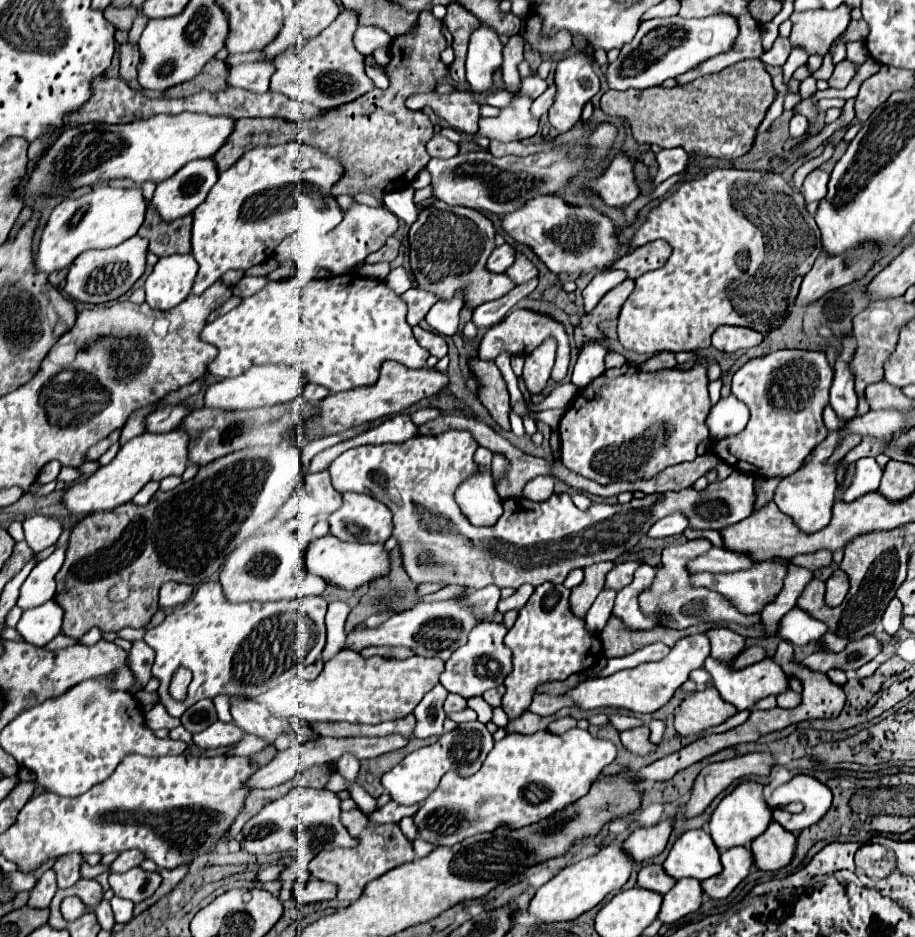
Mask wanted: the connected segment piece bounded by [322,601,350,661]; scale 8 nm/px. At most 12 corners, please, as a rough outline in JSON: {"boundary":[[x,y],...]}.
{"boundary":[[344,601],[328,605],[328,647],[322,661],[334,657],[344,643],[344,621],[350,607]]}

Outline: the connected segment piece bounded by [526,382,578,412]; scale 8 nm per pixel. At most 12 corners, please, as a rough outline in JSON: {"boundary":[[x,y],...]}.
{"boundary":[[571,382],[556,387],[529,410],[567,409],[577,397]]}

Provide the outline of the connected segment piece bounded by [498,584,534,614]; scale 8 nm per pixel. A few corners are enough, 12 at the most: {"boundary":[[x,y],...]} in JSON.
{"boundary":[[522,585],[508,599],[498,603],[498,611],[520,610],[534,588]]}

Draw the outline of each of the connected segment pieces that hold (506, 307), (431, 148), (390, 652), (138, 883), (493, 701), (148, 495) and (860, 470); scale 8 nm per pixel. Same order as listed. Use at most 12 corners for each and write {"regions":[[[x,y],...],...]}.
{"regions":[[[538,279],[516,285],[502,299],[476,307],[476,327],[496,325],[520,299],[536,289]],[[436,133],[428,141],[430,157],[450,159],[458,155],[458,145]],[[368,647],[364,657],[408,659],[414,653],[404,647]],[[158,871],[110,873],[116,897],[140,903],[160,885]],[[504,685],[490,689],[482,699],[490,707],[500,707]],[[158,483],[146,485],[132,501],[146,505],[158,491]],[[874,457],[856,463],[842,501],[854,501],[880,487],[882,469]]]}

